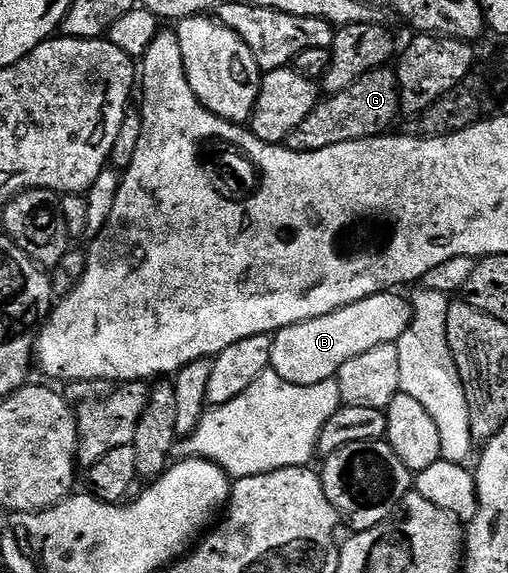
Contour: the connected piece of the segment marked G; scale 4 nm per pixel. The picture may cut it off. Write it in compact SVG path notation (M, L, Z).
M381 68L366 72L348 90L329 94L316 103L314 112L288 133L286 143L289 150L317 150L330 148L330 144L342 144L350 140L374 138L393 129L396 117L401 117L400 82L395 69Z

